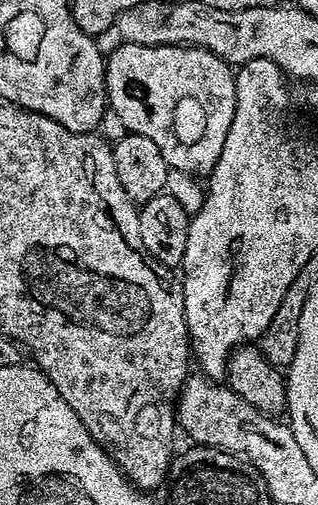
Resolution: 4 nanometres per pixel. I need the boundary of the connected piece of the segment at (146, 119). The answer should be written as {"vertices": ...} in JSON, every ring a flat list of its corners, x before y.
{"vertices":[[120,44,104,63,107,105,127,133,150,136,166,164,193,176,212,173,236,107,233,67,201,46]]}

